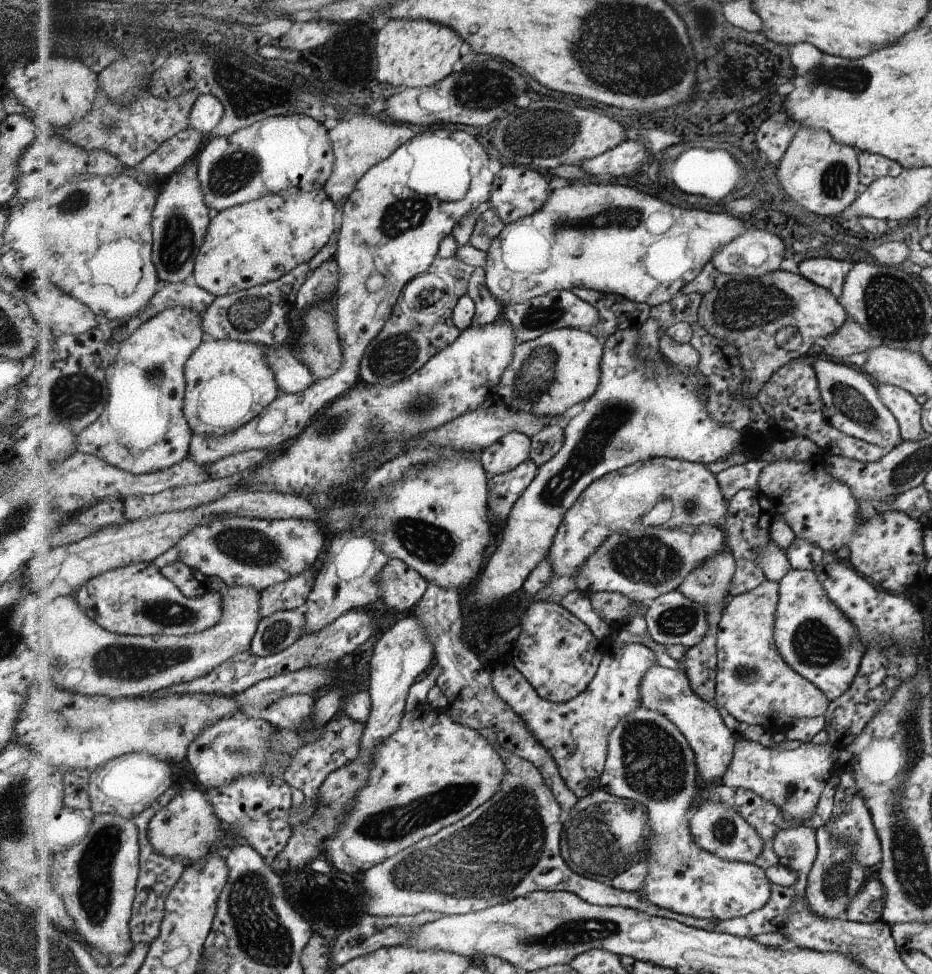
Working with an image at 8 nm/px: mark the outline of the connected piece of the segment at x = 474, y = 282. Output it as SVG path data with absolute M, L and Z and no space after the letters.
M476 267L475 274L471 277L469 295L477 306L474 326L485 326L502 318L503 306L493 298L487 286L486 267Z

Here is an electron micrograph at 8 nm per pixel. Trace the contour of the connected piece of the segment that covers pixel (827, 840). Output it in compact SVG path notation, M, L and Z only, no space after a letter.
M825 826L816 831L816 839L819 846L818 855L808 878L806 899L809 902L809 908L815 914L819 914L823 918L837 920L838 916L847 912L853 898L865 886L867 874L855 856L849 835L835 836L830 828Z

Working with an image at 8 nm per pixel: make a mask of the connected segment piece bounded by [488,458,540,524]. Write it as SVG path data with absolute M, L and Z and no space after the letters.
M530 458L515 470L494 476L489 480L488 509L493 523L507 522L513 506L535 480L539 469L540 466Z

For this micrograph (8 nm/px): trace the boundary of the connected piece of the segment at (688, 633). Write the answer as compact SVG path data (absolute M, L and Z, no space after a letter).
M678 590L659 596L657 600L652 600L649 605L651 608L646 614L649 632L654 640L662 645L681 644L685 650L688 650L697 646L709 632L709 620L707 620L705 606L697 604Z

